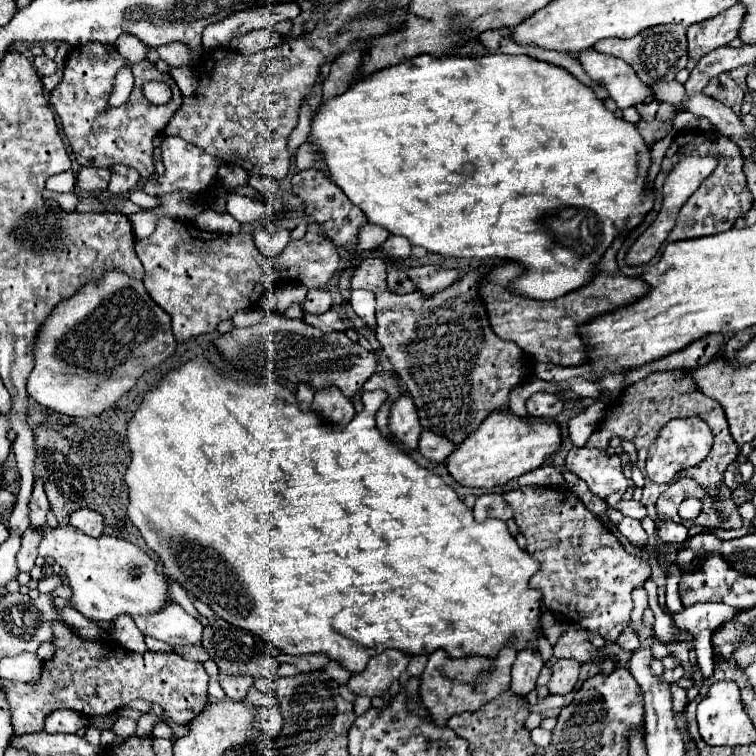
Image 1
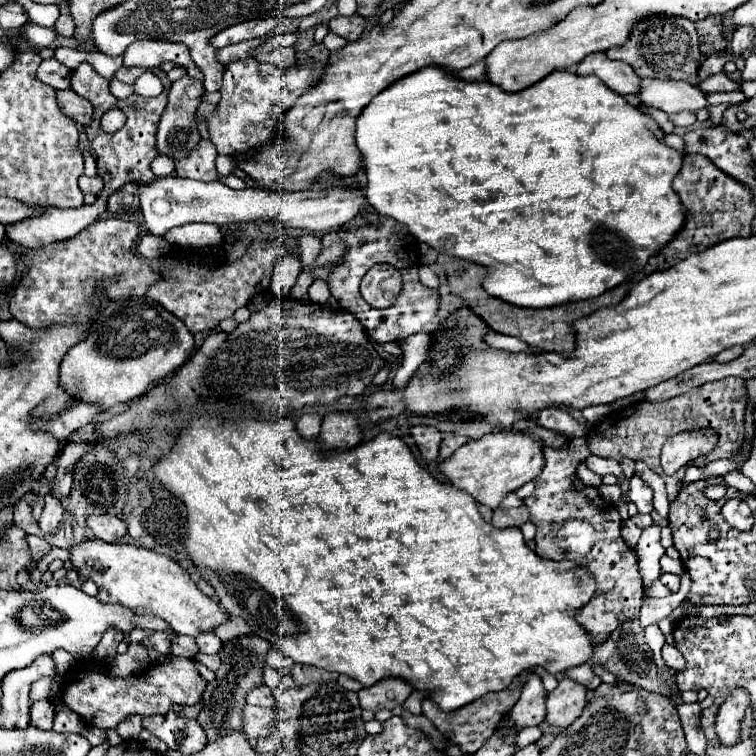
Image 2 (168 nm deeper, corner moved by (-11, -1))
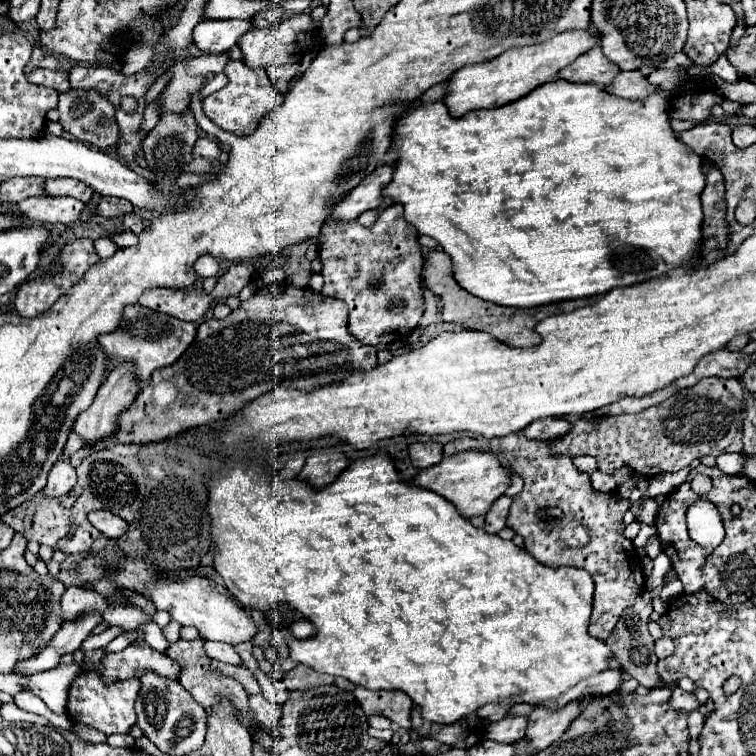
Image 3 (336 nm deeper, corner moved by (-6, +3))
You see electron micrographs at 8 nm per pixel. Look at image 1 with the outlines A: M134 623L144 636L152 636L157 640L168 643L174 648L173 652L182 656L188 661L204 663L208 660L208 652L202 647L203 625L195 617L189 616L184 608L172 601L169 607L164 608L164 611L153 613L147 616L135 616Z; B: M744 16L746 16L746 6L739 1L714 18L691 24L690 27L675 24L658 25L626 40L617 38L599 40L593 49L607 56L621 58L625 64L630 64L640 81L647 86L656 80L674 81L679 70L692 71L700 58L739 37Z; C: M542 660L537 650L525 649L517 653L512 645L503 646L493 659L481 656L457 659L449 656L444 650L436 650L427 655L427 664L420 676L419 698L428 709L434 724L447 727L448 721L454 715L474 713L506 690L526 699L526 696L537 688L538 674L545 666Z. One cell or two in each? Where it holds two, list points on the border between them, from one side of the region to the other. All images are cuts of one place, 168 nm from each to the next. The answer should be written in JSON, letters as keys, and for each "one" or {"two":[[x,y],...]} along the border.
{"A":{"two":[[200,644],[175,645],[173,647]]},"B":{"two":[[687,27],[686,44],[688,59],[685,68]]},"C":{"two":[[517,653],[510,668],[509,689]]}}

